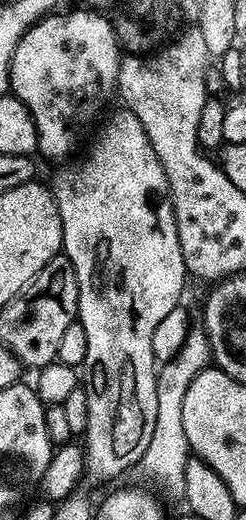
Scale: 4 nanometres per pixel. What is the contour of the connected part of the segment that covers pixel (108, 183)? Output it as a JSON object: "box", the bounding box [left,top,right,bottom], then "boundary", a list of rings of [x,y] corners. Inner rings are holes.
{"box":[51,109,187,483],"boundary":[[[120,109],[105,123],[105,128],[97,135],[93,148],[86,153],[85,159],[65,167],[57,175],[57,180],[51,183],[53,198],[57,201],[63,237],[61,245],[63,254],[69,258],[75,269],[75,277],[79,285],[79,301],[77,313],[83,333],[87,333],[87,357],[83,364],[84,370],[89,370],[89,383],[87,382],[87,425],[83,436],[84,450],[84,482],[107,483],[116,475],[127,470],[128,467],[137,467],[142,462],[147,447],[151,445],[152,433],[155,430],[155,417],[158,416],[158,398],[156,397],[156,381],[158,372],[155,370],[155,358],[152,349],[153,335],[156,327],[173,312],[178,310],[177,302],[181,299],[181,290],[185,287],[187,272],[183,253],[179,249],[179,235],[177,222],[173,216],[173,206],[169,200],[169,186],[167,173],[163,173],[163,165],[135,113],[128,109]]]}

